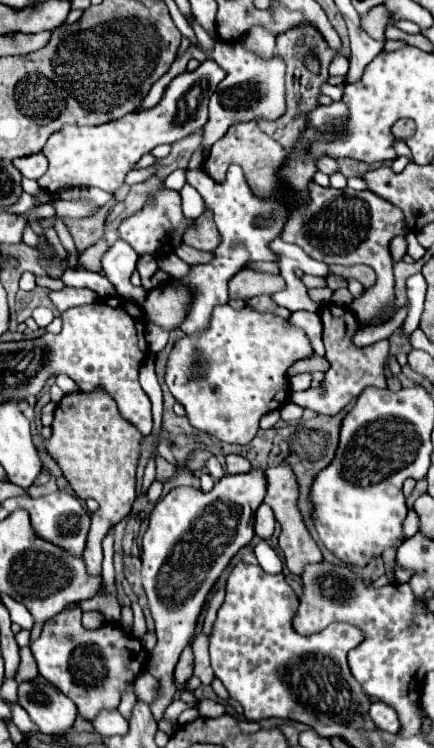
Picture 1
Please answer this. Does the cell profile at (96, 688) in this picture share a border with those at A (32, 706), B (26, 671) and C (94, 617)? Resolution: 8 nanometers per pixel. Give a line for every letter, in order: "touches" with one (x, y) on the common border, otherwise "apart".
A: touches (60, 690)
B: touches (34, 659)
C: touches (87, 627)

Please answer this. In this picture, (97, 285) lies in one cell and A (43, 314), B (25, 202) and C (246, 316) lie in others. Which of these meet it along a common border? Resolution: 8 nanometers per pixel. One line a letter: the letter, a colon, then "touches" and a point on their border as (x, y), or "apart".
A: apart
B: apart
C: apart

